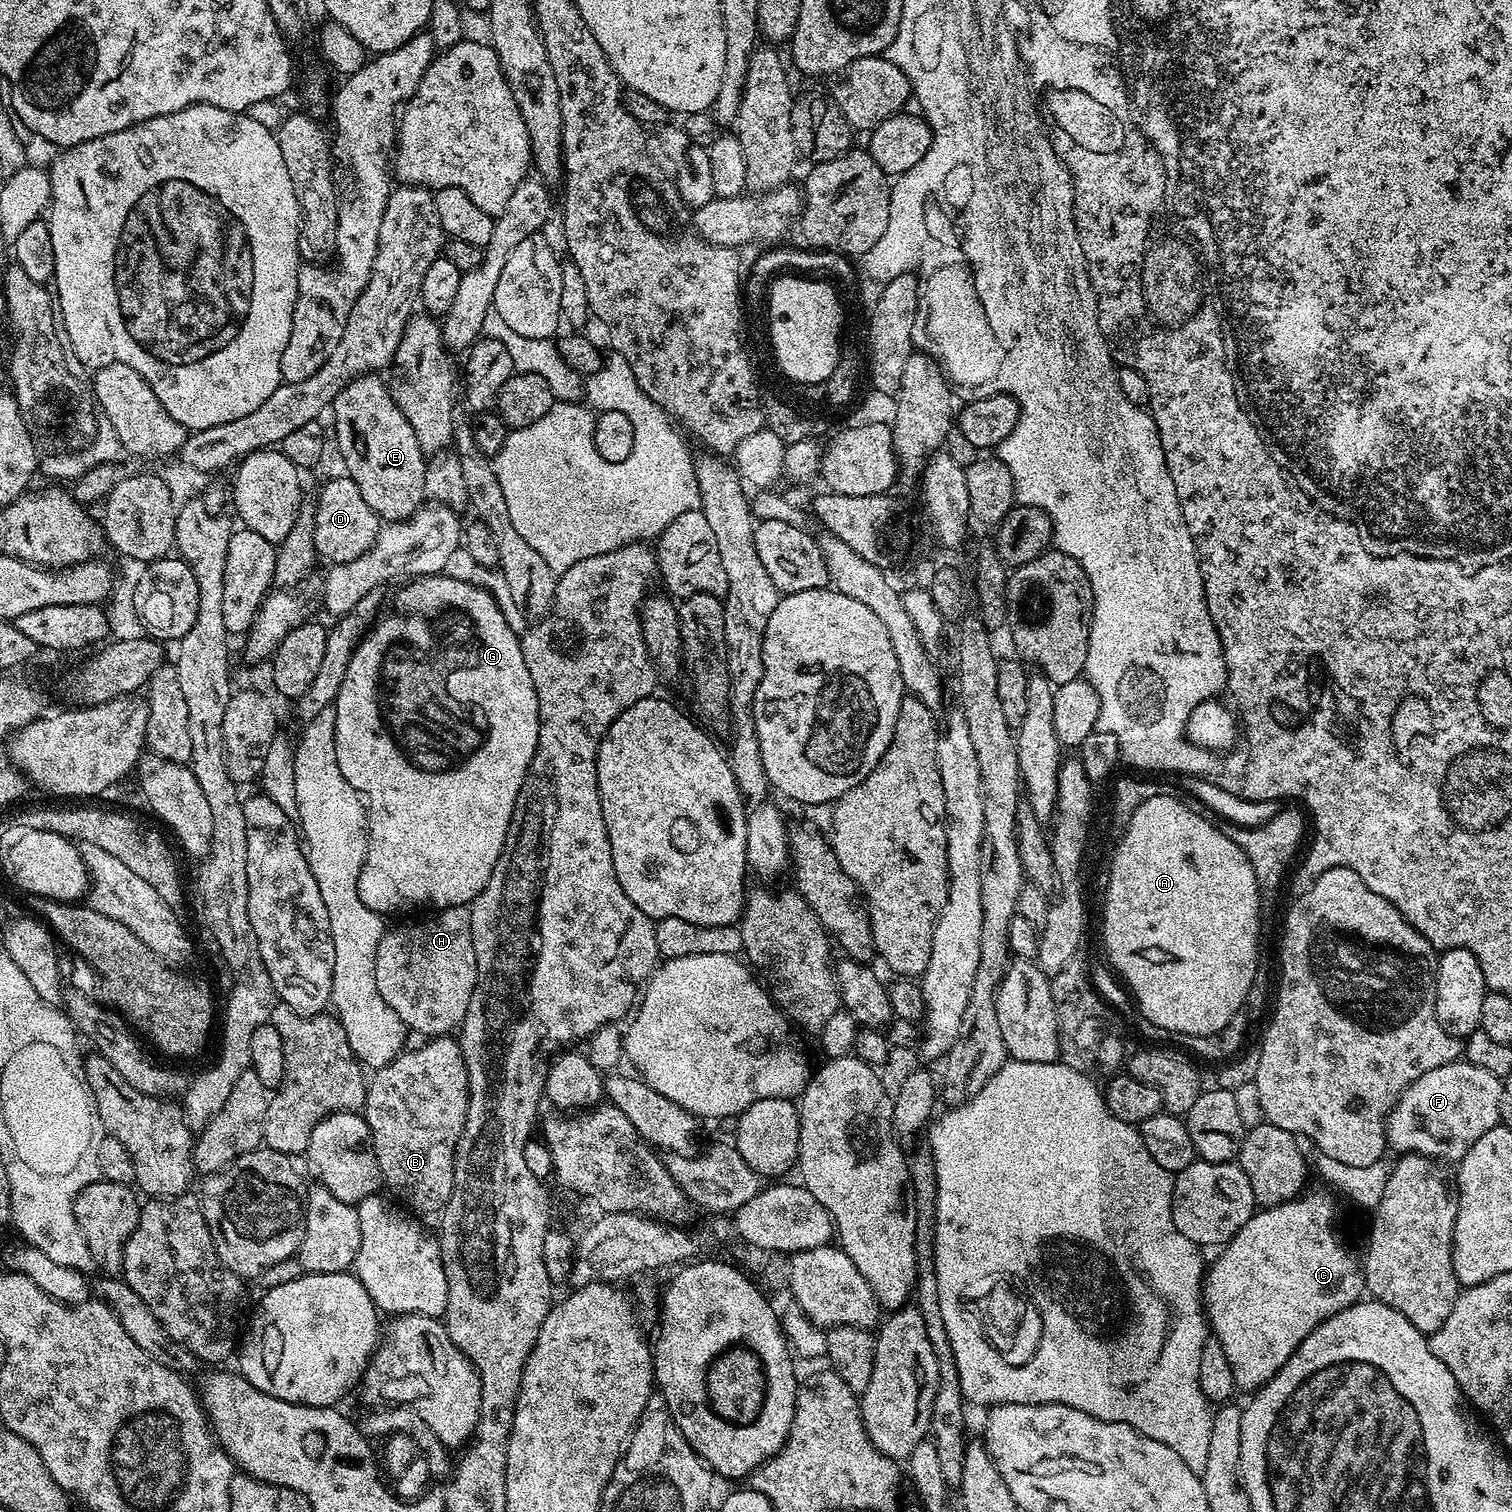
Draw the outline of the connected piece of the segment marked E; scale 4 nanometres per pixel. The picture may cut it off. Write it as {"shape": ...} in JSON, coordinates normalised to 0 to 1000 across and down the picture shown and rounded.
{"shape":[[[244,247],[234,250],[221,263],[219,275],[222,282],[222,296],[228,304],[227,312],[239,324],[245,337],[254,345],[274,341],[282,331],[280,317],[283,304],[274,287],[274,282],[263,271],[255,249]]]}

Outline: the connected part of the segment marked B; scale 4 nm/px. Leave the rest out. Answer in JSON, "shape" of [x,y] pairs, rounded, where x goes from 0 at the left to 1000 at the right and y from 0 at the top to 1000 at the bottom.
{"shape":[[[298,685],[287,685],[281,687],[280,690],[278,693],[271,692],[265,698],[261,698],[257,704],[249,706],[245,710],[242,717],[239,733],[241,741],[245,745],[245,750],[247,755],[247,763],[250,766],[250,771],[251,772],[252,781],[255,784],[255,786],[257,786],[257,787],[256,786],[257,789],[263,788],[265,791],[264,793],[275,803],[278,803],[278,802],[290,802],[295,798],[295,795],[300,787],[300,763],[303,758],[303,753],[308,745],[308,734],[310,733],[310,711],[308,710],[308,702],[306,700],[304,687],[300,687]]]}

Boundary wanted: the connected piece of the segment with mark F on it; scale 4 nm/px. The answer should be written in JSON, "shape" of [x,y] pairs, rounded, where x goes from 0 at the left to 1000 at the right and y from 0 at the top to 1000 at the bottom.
{"shape":[[[966,700],[946,710],[940,710],[923,728],[917,744],[918,759],[923,763],[945,765],[950,769],[964,769],[983,750],[993,743],[992,727],[995,720],[993,712],[980,708]]]}

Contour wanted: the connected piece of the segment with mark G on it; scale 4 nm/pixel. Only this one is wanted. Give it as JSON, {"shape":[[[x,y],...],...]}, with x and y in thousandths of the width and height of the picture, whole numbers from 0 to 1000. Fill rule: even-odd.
{"shape":[[[296,380],[276,381],[271,383],[268,389],[263,390],[262,395],[259,397],[262,405],[257,407],[252,407],[233,430],[221,465],[224,509],[226,509],[226,515],[229,515],[229,517],[231,517],[231,520],[234,520],[234,522],[238,524],[243,540],[243,564],[237,581],[237,594],[239,594],[239,597],[245,602],[252,604],[262,603],[264,601],[275,601],[277,598],[286,598],[285,600],[288,602],[312,599],[315,592],[321,586],[332,565],[341,528],[356,493],[356,459],[353,456],[353,451],[351,451],[348,435],[345,435],[343,418],[339,416],[330,398],[321,390],[317,389],[310,384]]]}

